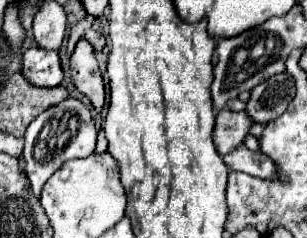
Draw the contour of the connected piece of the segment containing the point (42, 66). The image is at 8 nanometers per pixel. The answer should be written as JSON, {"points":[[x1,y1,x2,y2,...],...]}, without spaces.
{"points":[[40,48,22,52,22,76,38,88,58,86,62,82,58,52,40,52]]}

